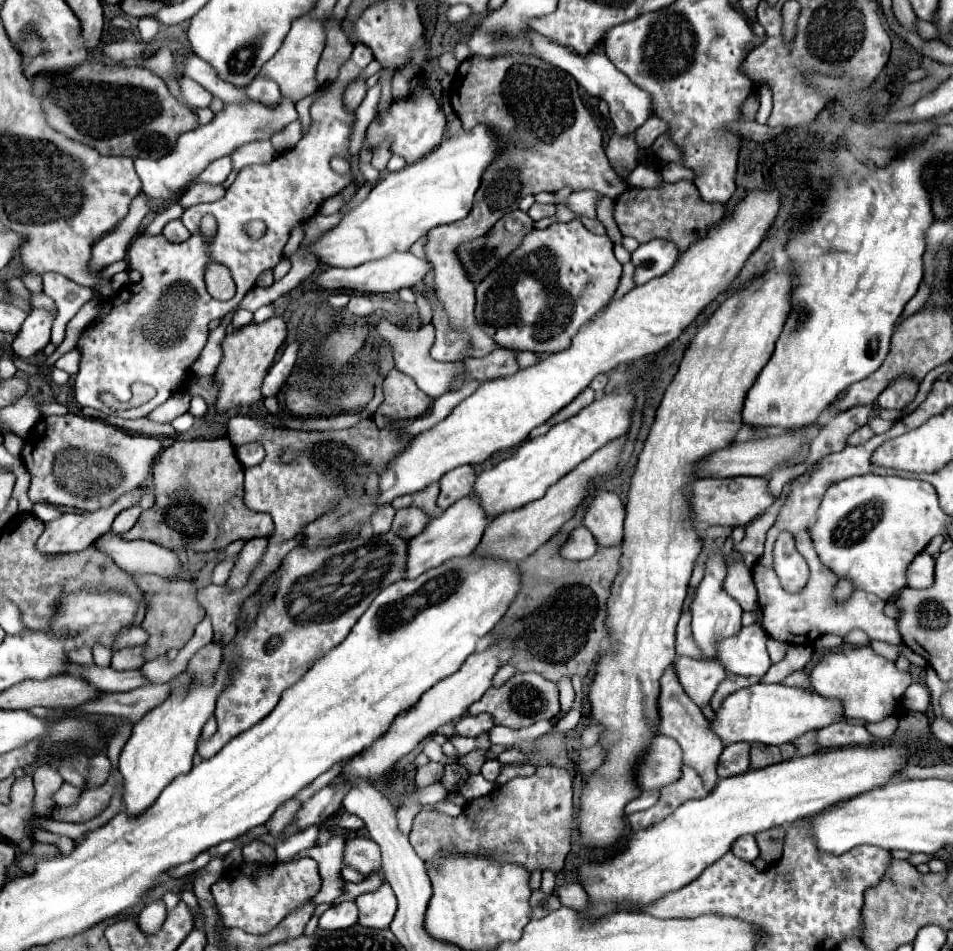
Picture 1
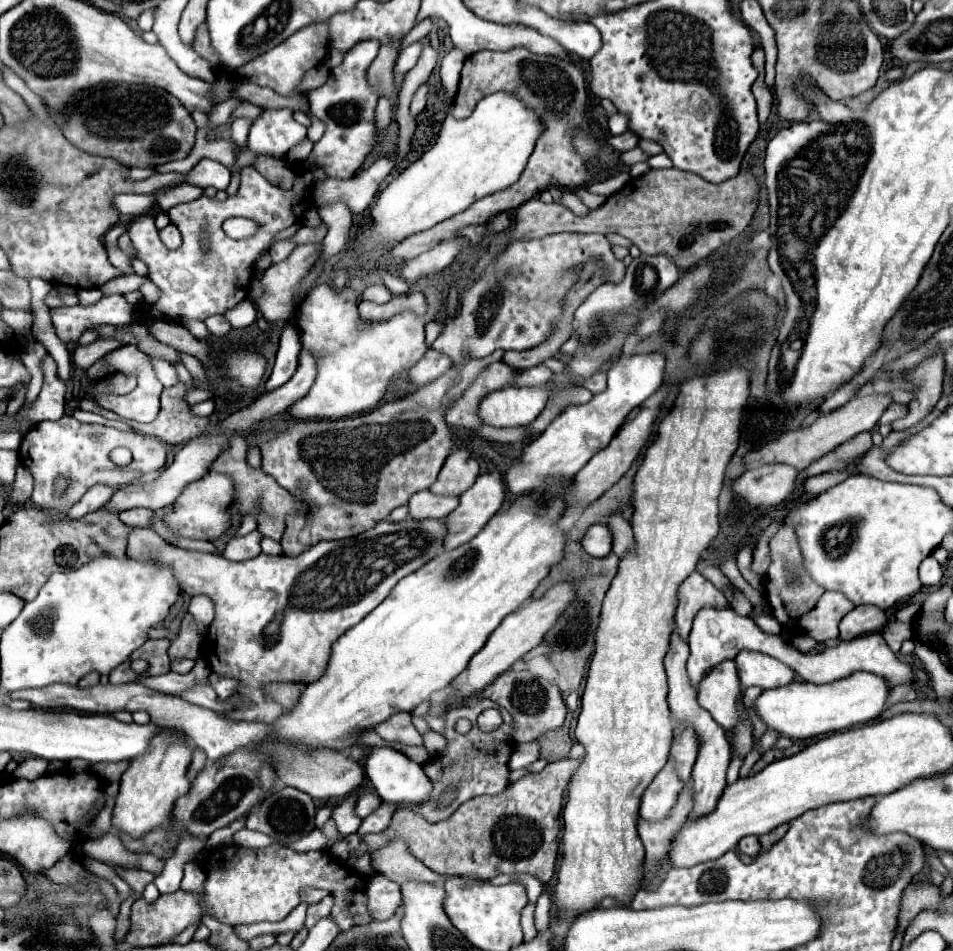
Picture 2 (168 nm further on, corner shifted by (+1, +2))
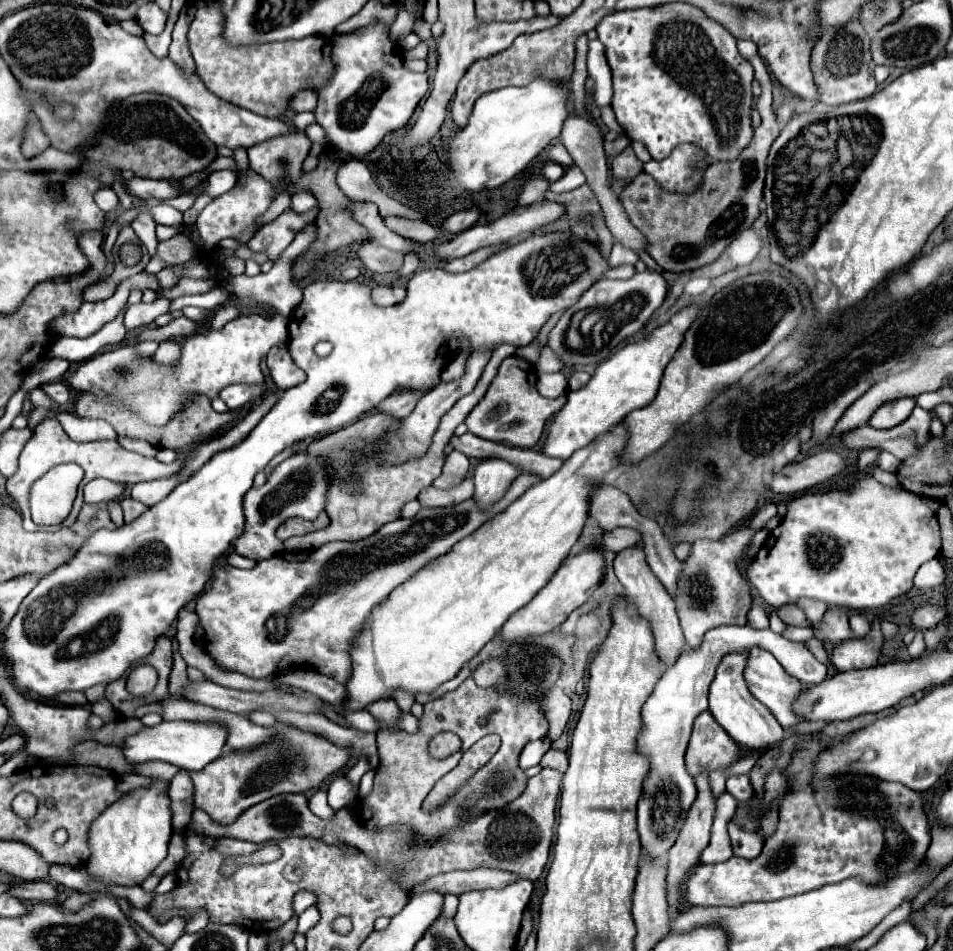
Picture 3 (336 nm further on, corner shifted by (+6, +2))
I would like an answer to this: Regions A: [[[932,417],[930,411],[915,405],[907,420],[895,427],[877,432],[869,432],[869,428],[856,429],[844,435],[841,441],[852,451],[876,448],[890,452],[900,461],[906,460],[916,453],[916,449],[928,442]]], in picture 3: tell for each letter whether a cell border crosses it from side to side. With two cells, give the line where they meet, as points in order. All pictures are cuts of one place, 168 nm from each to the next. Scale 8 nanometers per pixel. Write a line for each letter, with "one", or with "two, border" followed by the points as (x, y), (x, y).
A: one

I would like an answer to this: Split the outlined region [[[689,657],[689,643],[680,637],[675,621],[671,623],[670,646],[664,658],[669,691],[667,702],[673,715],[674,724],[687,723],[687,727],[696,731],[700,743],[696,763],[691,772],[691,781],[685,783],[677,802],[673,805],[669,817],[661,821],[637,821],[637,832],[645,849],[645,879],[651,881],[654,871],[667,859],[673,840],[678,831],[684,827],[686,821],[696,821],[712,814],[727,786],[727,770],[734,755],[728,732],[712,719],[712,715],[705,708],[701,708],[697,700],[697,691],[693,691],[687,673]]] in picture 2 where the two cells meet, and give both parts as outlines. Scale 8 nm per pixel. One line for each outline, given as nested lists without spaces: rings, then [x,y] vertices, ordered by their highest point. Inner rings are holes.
[[[675,621],[671,623],[670,646],[664,658],[669,691],[667,702],[673,715],[674,724],[687,723],[687,727],[696,731],[700,743],[696,763],[691,772],[693,781],[693,807],[688,814],[687,821],[696,821],[712,814],[727,786],[727,770],[734,755],[728,732],[712,719],[712,715],[705,708],[701,708],[697,700],[697,691],[693,691],[687,673],[689,657],[689,643],[680,637]]]
[[[693,781],[685,783],[682,793],[665,820],[652,822],[640,818],[637,821],[637,832],[645,849],[644,878],[649,882],[654,878],[654,871],[667,859],[675,836],[687,821],[693,807],[692,788]]]

